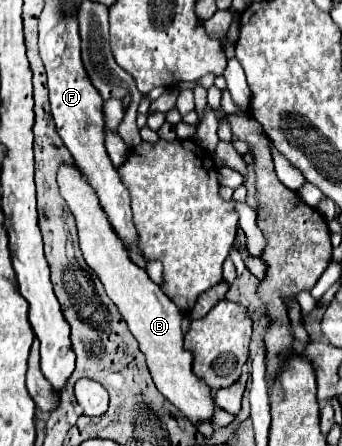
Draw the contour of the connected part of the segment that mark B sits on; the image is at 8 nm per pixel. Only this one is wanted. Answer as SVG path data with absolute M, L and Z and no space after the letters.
M63 163L57 171L57 183L61 189L61 197L67 201L77 221L79 245L81 245L83 257L87 265L95 271L95 275L101 279L109 299L117 305L119 313L129 325L129 331L139 341L139 347L147 357L147 365L155 379L157 389L183 415L187 415L193 425L197 425L199 421L209 421L213 415L211 389L201 379L197 379L191 371L193 355L183 349L183 333L181 333L183 313L171 303L171 299L167 299L161 287L149 279L147 271L131 261L121 237L111 227L103 207L99 207L95 189L87 181L87 177L83 177L83 171L79 171L75 163L73 165Z

